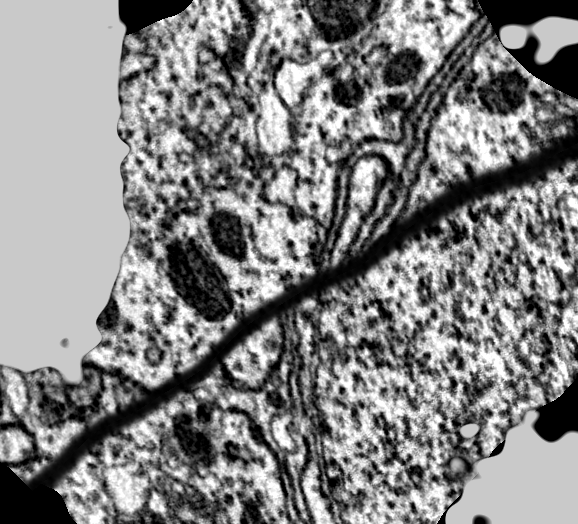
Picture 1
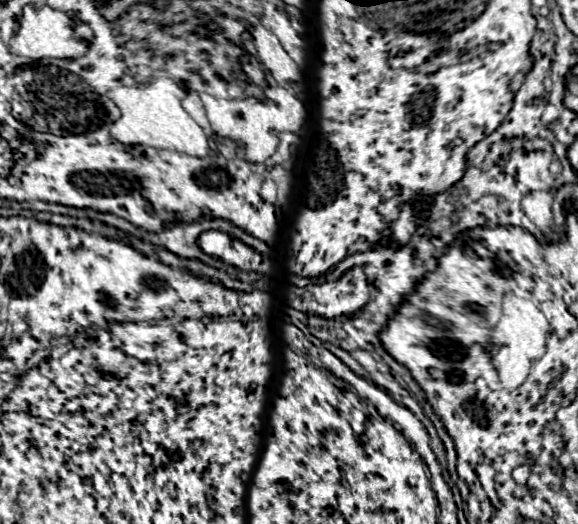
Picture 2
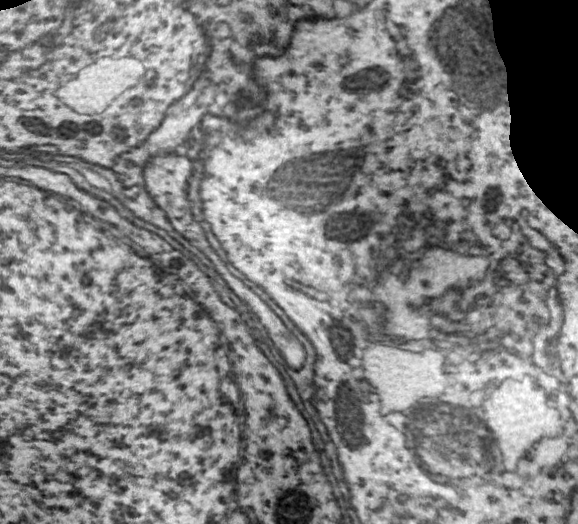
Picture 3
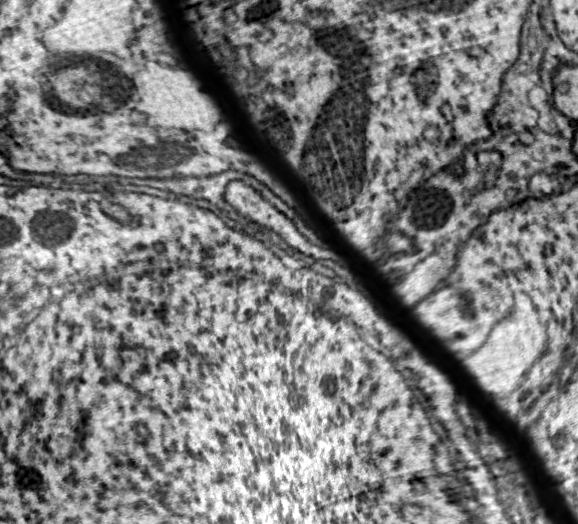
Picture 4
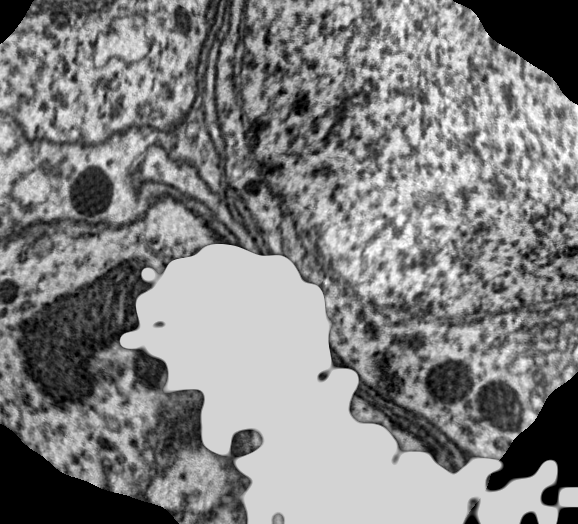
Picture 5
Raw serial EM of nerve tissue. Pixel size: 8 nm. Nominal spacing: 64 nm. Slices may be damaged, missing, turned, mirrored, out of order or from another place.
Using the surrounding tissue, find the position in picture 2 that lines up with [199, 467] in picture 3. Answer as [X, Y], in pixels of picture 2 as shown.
[117, 364]

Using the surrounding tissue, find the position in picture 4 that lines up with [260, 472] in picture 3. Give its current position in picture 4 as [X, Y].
[99, 254]

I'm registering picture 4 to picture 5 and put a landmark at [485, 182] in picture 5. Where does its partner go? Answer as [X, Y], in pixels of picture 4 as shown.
[171, 431]

